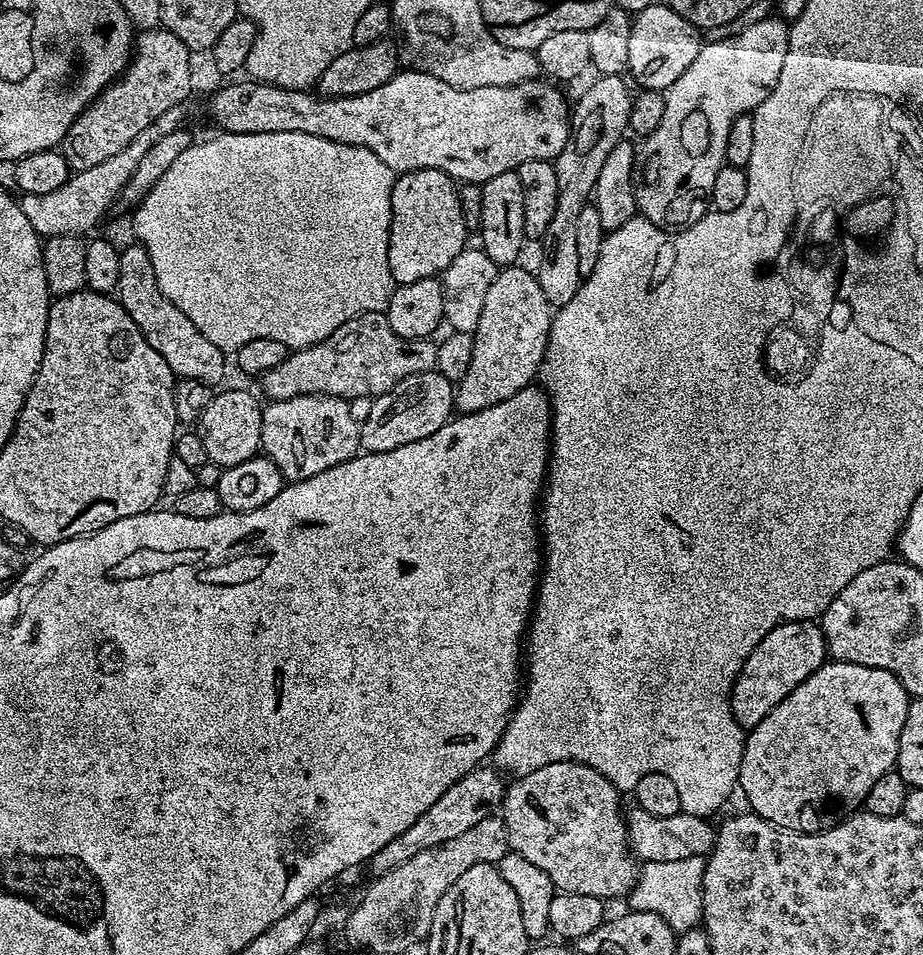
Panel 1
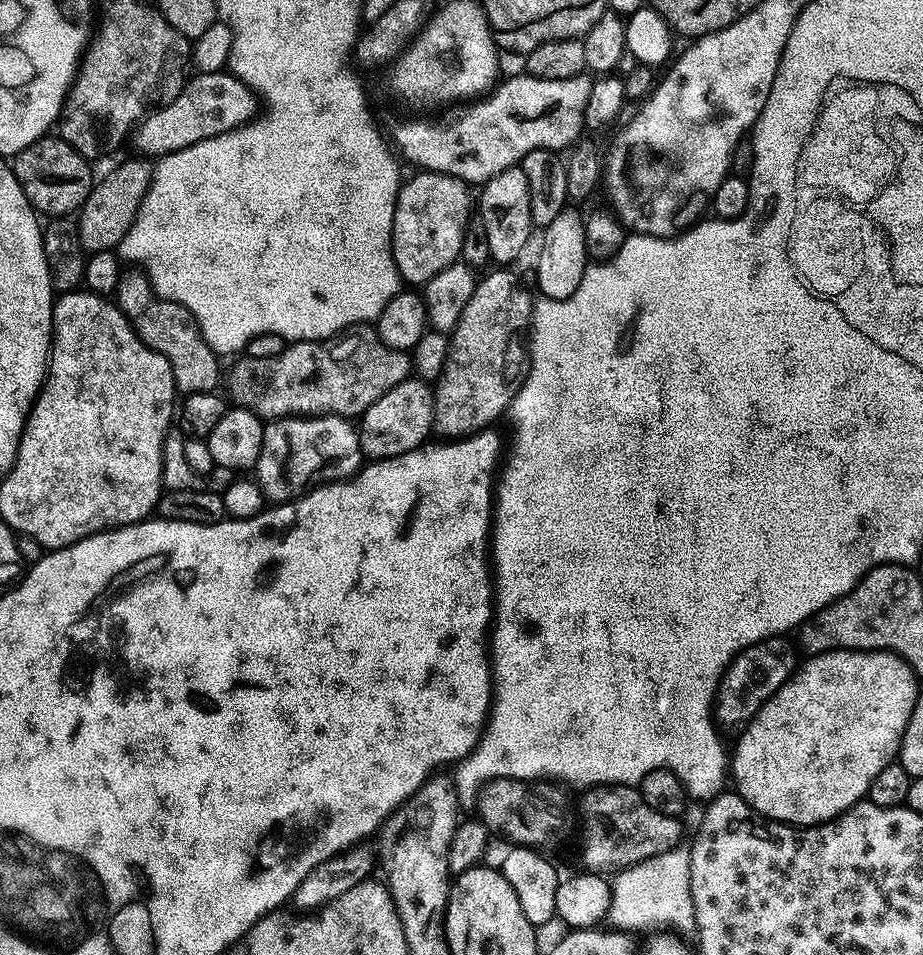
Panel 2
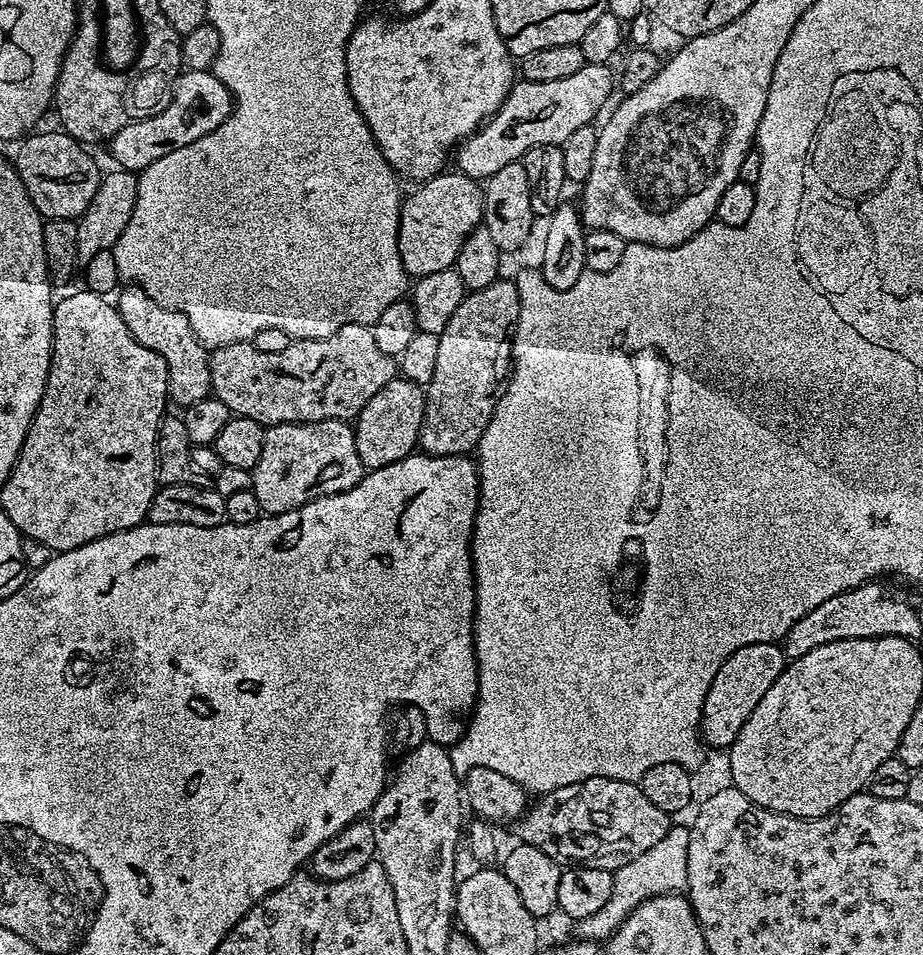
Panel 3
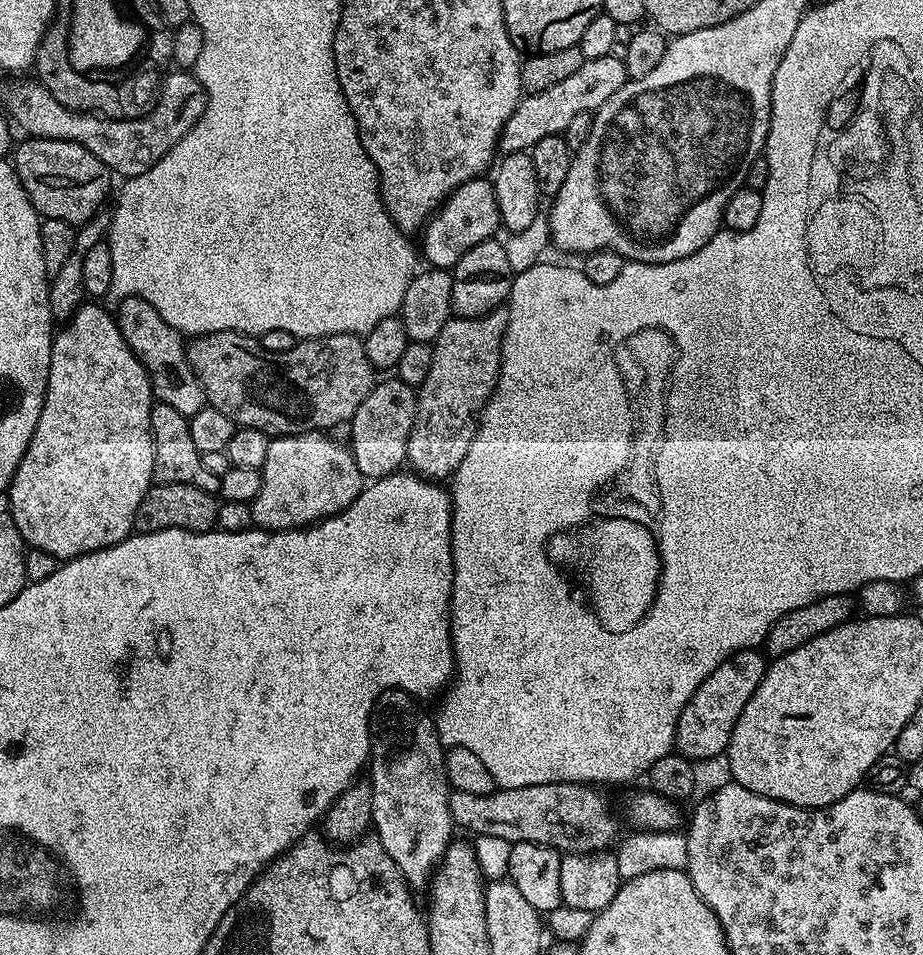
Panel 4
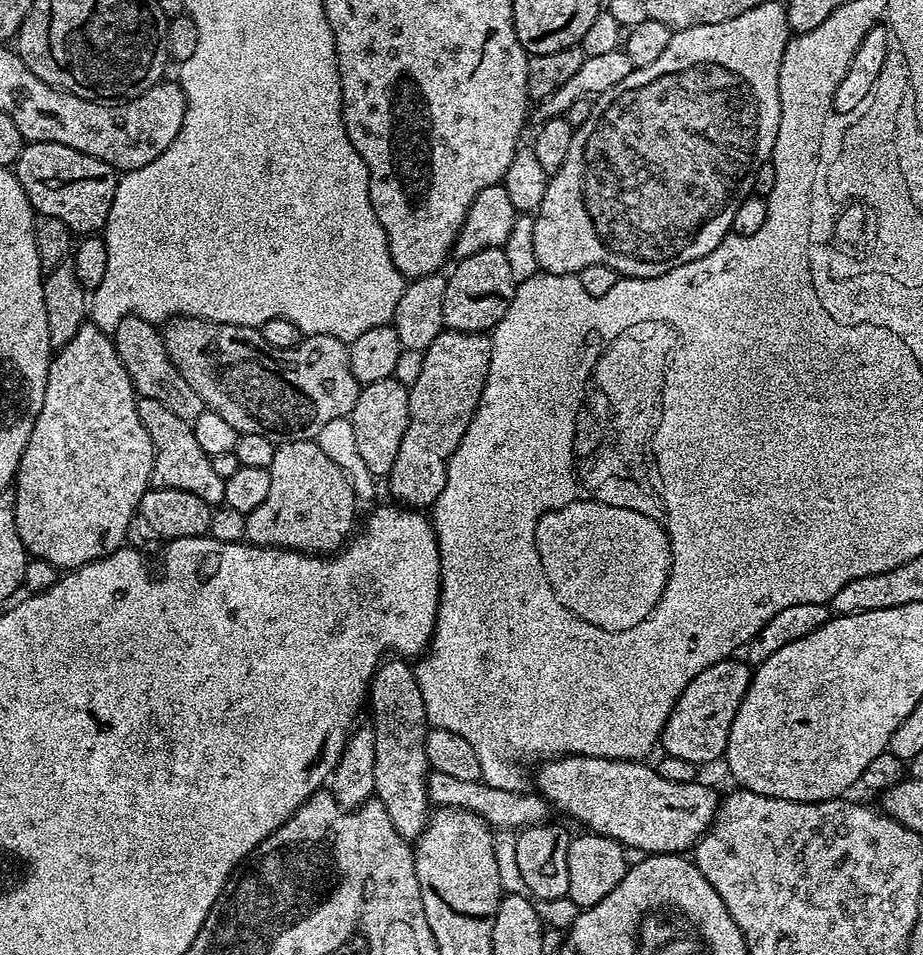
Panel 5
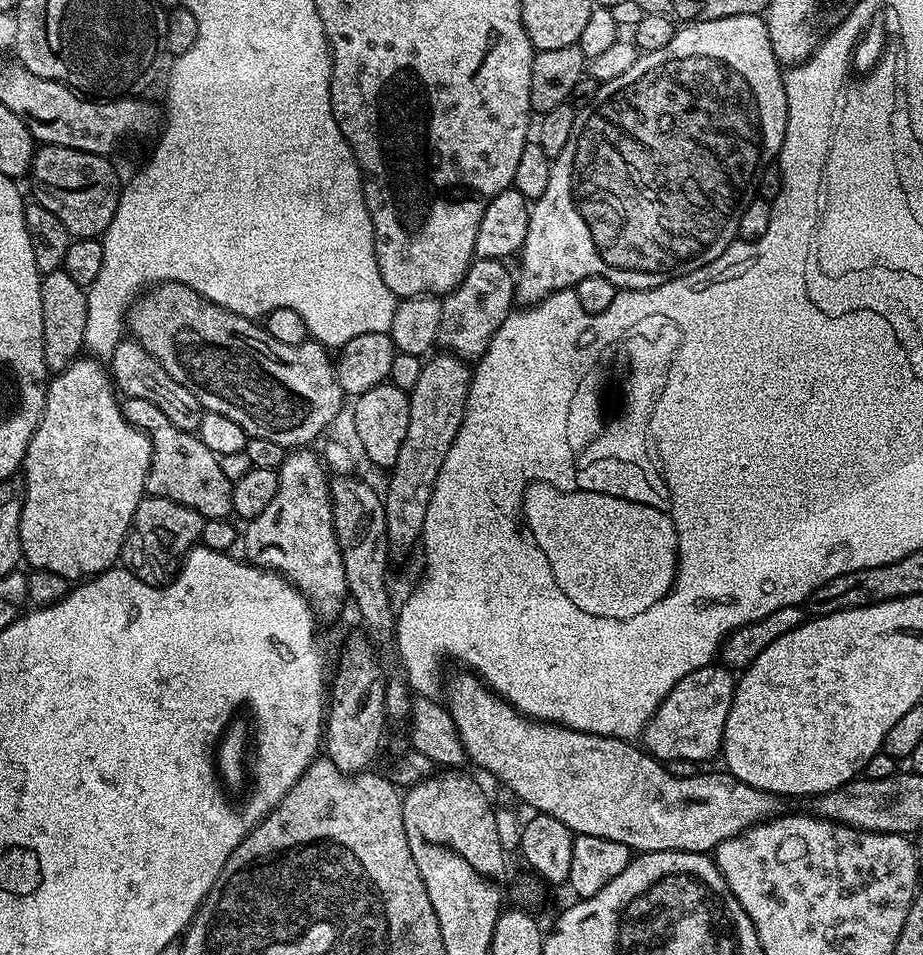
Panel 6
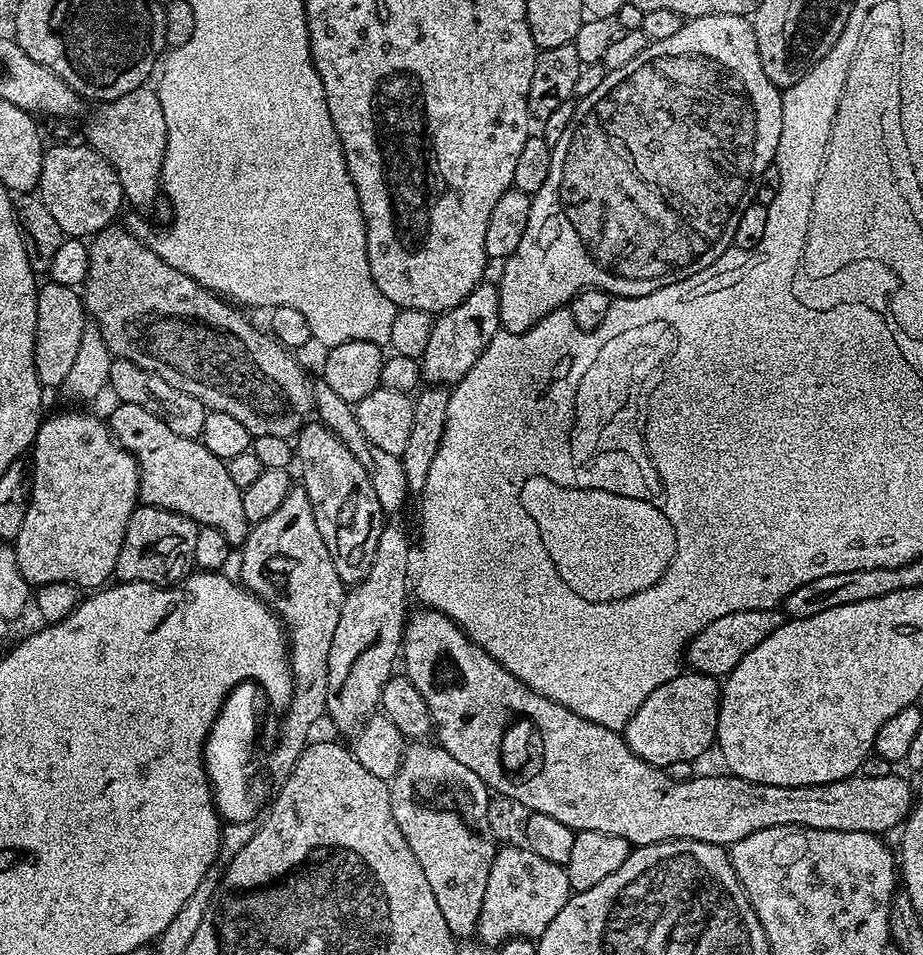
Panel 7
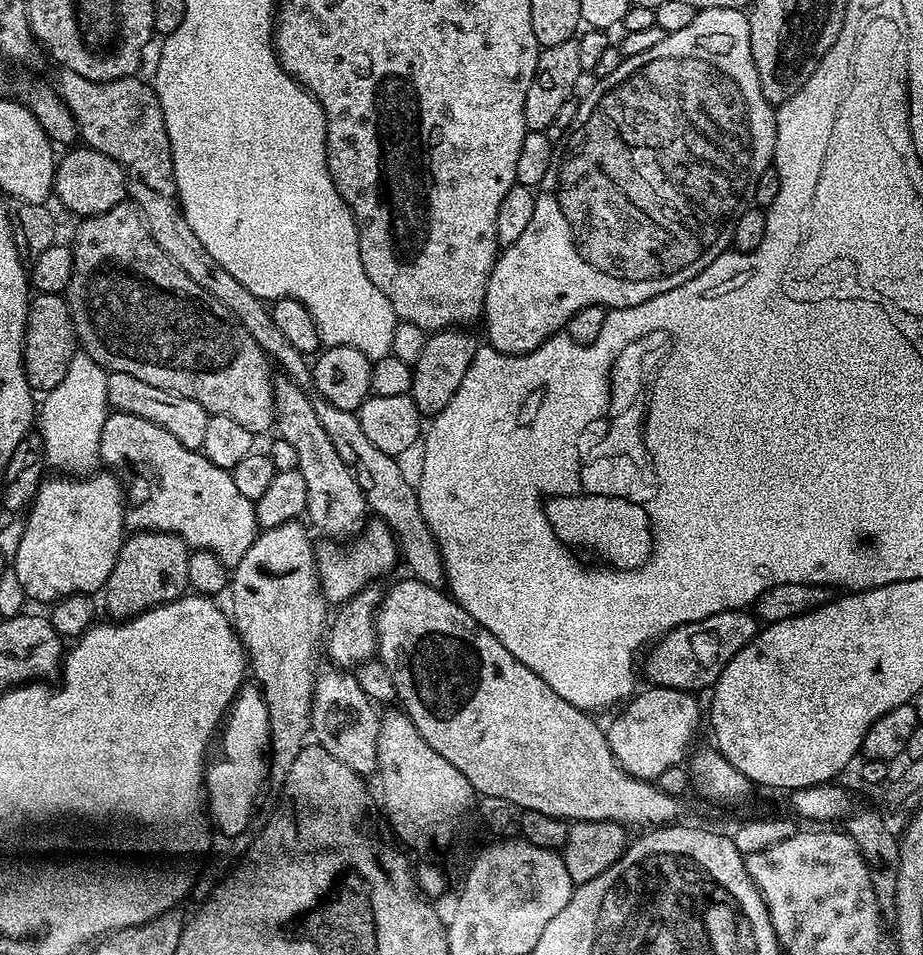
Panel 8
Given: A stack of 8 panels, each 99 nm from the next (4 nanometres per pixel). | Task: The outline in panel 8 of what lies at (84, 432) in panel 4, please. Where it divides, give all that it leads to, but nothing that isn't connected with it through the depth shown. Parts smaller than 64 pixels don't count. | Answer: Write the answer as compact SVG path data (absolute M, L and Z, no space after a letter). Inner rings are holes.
M100 470L95 474L84 474L77 478L72 474L56 474L56 477L45 479L39 490L36 491L36 499L32 501L27 509L26 517L28 521L23 521L22 524L22 542L18 542L18 554L10 562L11 571L14 573L18 582L22 582L22 590L25 597L29 601L32 600L48 600L47 602L55 602L61 600L64 596L70 594L78 594L86 592L96 594L103 589L105 582L110 578L110 570L114 570L114 562L118 562L118 554L120 547L126 539L126 529L124 527L124 489L117 477L111 471Z

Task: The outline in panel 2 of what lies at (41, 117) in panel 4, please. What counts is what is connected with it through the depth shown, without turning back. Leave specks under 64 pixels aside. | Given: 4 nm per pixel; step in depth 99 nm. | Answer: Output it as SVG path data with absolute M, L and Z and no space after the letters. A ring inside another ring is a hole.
M231 71L201 72L193 77L193 80L191 77L185 83L178 98L149 112L139 122L134 132L134 140L136 136L136 144L141 148L137 149L141 153L159 158L186 146L194 146L194 142L202 142L218 134L233 132L235 128L243 128L257 115L257 94L247 88L237 76L232 75Z

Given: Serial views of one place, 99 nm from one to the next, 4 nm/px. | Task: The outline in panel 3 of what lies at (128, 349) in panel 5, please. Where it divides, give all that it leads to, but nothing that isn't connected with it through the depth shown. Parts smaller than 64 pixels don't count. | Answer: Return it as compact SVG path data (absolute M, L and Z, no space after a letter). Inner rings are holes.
M125 283L115 293L114 303L130 334L134 334L134 338L142 342L146 350L154 350L154 354L158 354L162 362L166 362L168 395L173 405L180 404L181 409L186 409L194 402L202 402L212 395L208 361L210 352L194 334L186 314L175 312L166 306L158 306L158 302L154 302L154 298L150 298L150 294L146 294L146 290L142 290L137 284Z

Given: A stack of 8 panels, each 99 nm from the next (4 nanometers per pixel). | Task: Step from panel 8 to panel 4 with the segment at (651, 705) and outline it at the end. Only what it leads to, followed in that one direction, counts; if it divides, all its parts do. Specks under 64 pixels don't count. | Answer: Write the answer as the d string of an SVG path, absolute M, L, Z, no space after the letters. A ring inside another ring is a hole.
M755 648L737 652L735 656L722 662L722 666L718 666L714 674L707 676L702 686L698 686L690 702L686 702L678 718L675 751L693 762L712 760L715 756L723 757L734 734L738 714L742 714L746 702L750 702L754 690L758 690L758 682L762 682L768 665L765 653Z

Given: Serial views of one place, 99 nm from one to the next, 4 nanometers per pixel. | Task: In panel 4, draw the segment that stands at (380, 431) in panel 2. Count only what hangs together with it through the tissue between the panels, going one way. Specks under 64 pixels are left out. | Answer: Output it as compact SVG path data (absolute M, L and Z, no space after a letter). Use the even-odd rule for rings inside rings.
M389 378L373 383L370 394L362 398L362 406L352 415L352 440L350 447L354 462L358 462L358 470L365 481L375 482L391 472L401 471L408 459L408 443L410 430L416 417L417 389L406 386L406 382Z

